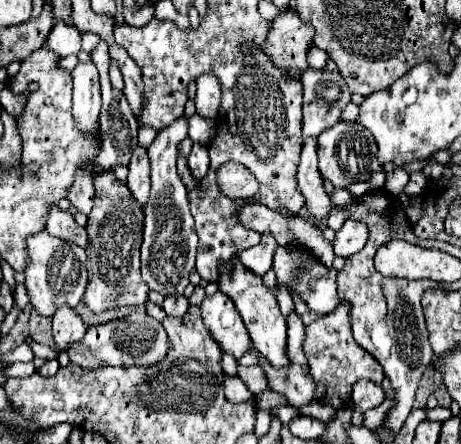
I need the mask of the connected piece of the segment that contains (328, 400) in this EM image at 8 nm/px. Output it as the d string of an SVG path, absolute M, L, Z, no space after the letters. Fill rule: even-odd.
M341 303L335 311L321 315L307 327L307 341L305 341L305 355L309 359L309 373L315 381L315 395L313 401L321 405L331 405L333 409L349 407L351 403L351 389L359 379L369 379L375 383L383 381L383 371L365 349L361 349L351 335L349 329L349 307Z

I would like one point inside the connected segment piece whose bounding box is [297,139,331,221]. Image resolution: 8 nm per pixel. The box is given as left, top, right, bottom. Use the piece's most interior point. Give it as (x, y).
(317, 201)

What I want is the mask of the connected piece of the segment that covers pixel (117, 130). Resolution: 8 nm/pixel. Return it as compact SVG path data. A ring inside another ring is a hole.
M99 41L99 45L91 51L91 61L95 63L95 67L99 69L101 75L101 93L103 93L103 107L101 107L101 129L105 131L103 137L103 149L101 149L101 157L97 157L97 165L101 165L103 171L113 171L117 165L127 165L129 157L131 157L131 149L137 147L137 121L135 115L129 107L127 97L121 91L113 91L111 83L109 83L109 63L111 57L107 53L109 45L105 41Z

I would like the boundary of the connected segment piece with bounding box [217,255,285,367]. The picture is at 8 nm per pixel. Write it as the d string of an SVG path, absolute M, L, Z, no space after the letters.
M233 255L229 261L221 263L217 285L219 285L219 291L225 293L235 303L235 307L249 331L253 347L257 351L261 351L261 355L273 367L281 367L285 363L285 317L279 311L273 289L265 287L263 279L259 275L245 269L245 265L237 259L237 255Z

